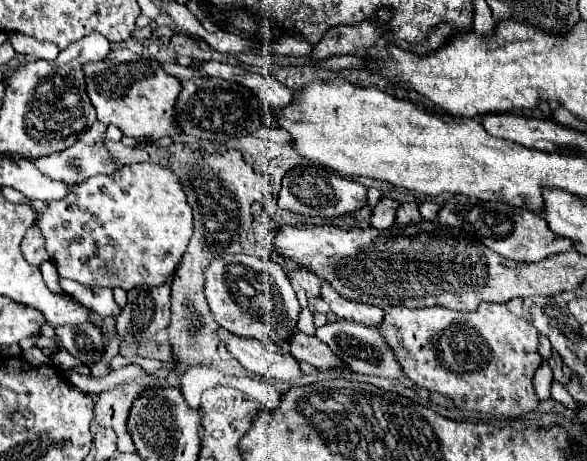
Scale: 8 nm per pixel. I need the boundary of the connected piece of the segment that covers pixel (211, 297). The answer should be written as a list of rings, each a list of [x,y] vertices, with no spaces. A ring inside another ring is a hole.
[[[229,254],[225,256],[225,260],[223,258],[211,260],[205,272],[205,278],[207,278],[205,296],[215,316],[215,322],[221,328],[243,338],[269,340],[281,346],[289,344],[291,336],[297,332],[301,306],[297,302],[297,296],[289,278],[275,262],[251,258],[245,254]],[[253,298],[265,298],[265,306],[263,304],[251,306]],[[273,314],[275,314],[275,320],[269,320],[273,318]]]

